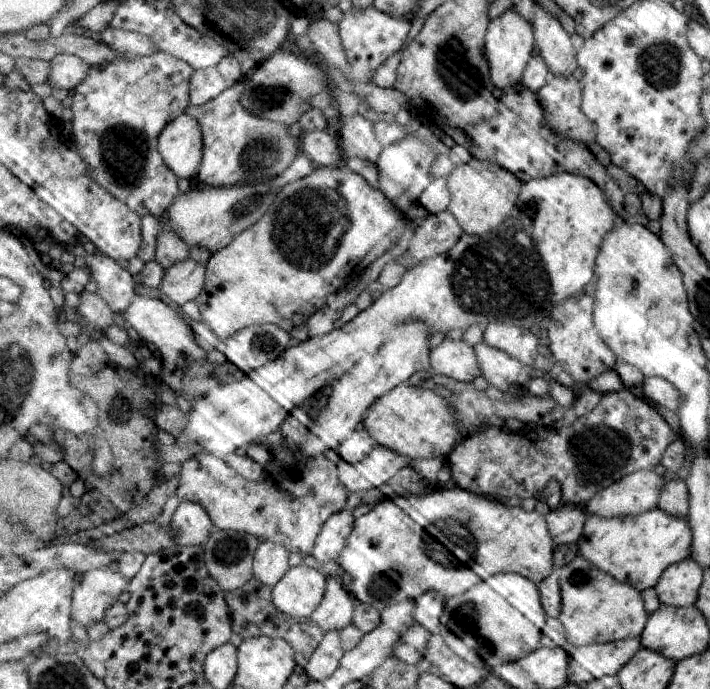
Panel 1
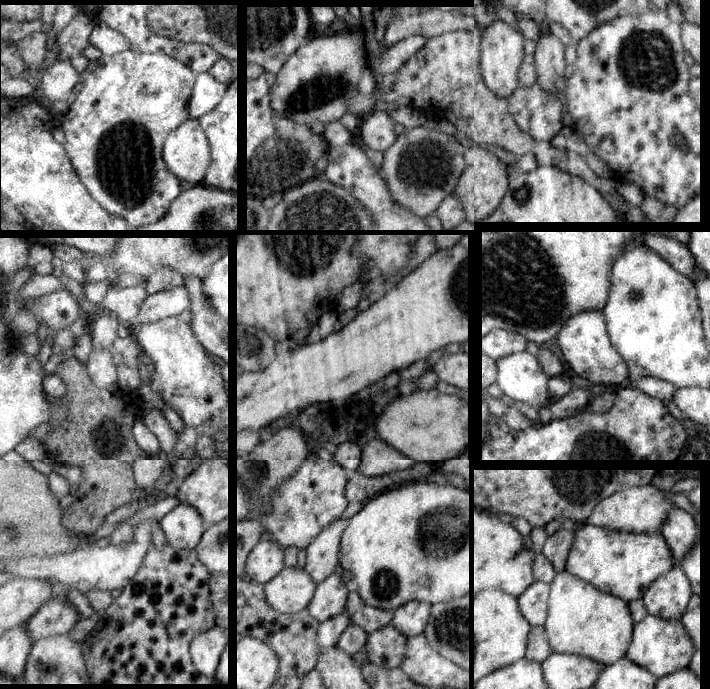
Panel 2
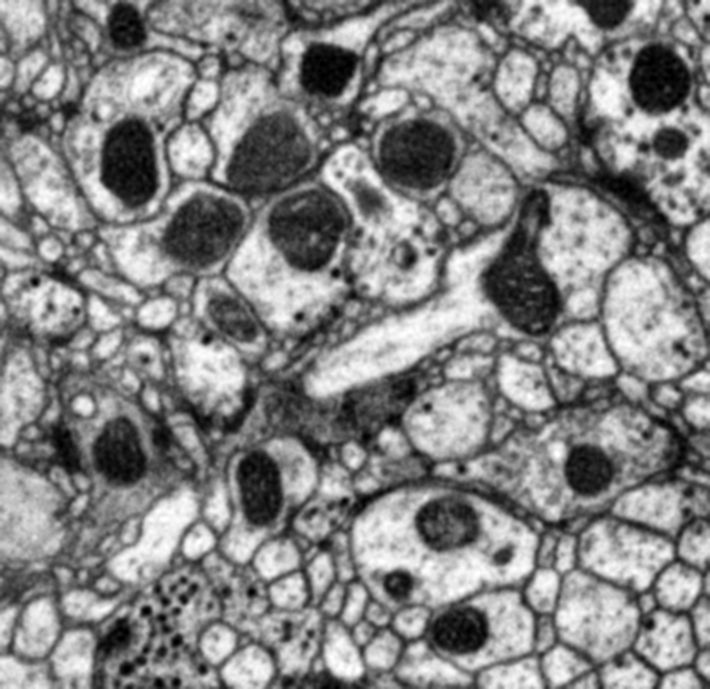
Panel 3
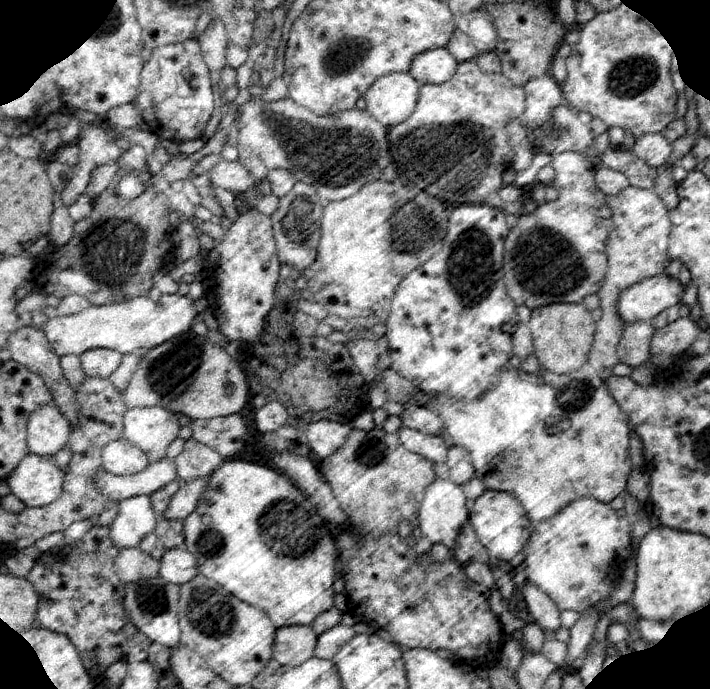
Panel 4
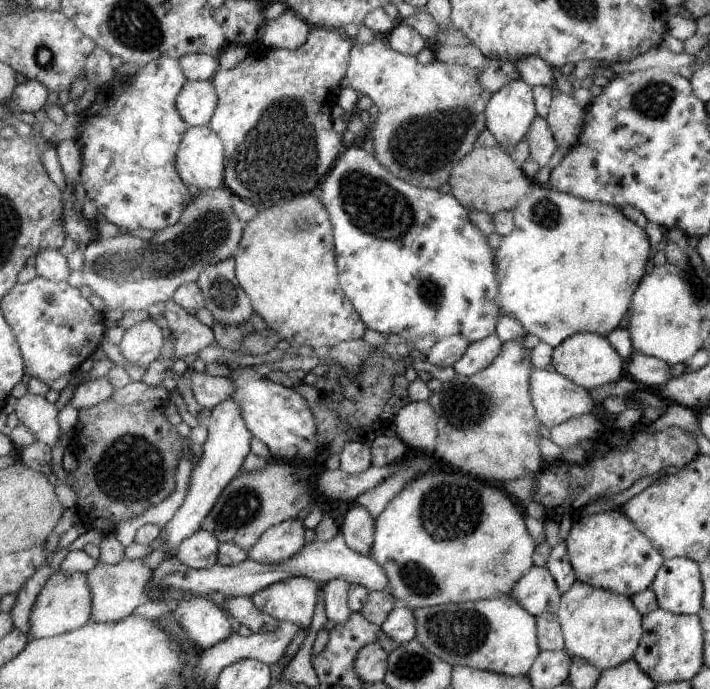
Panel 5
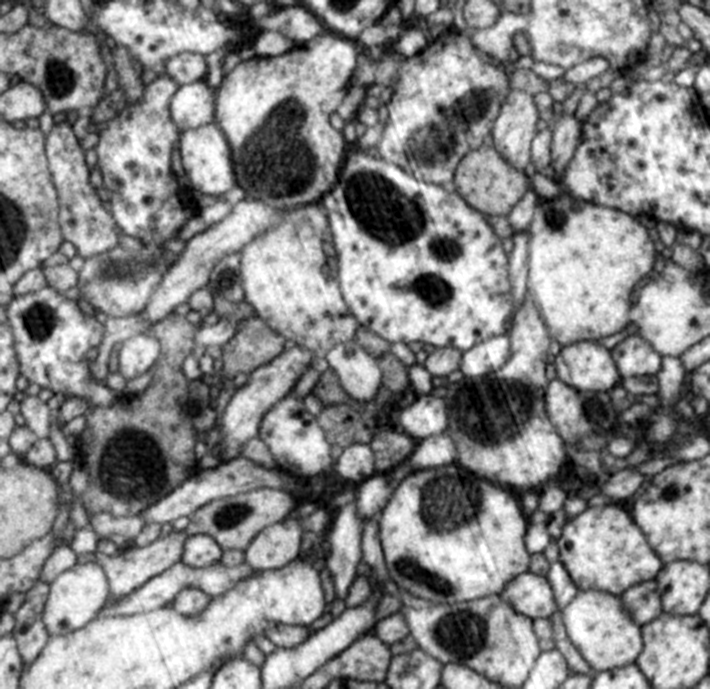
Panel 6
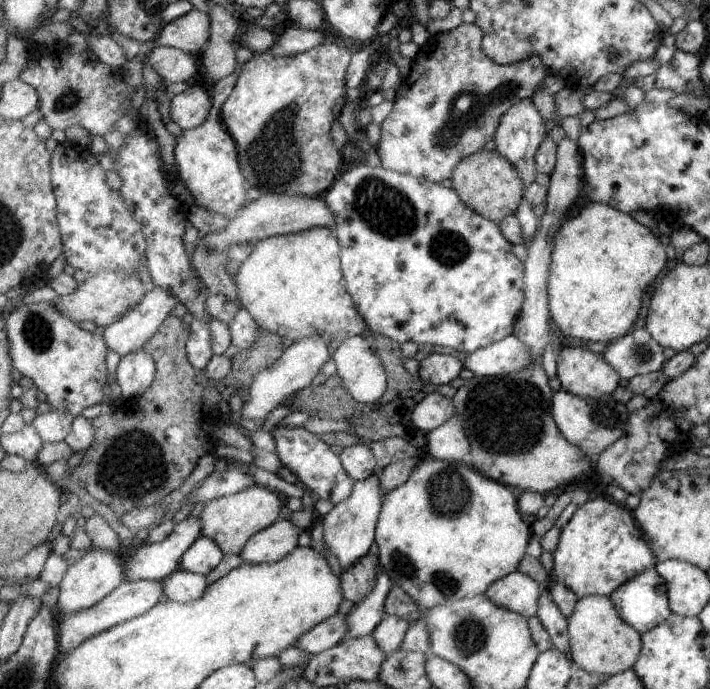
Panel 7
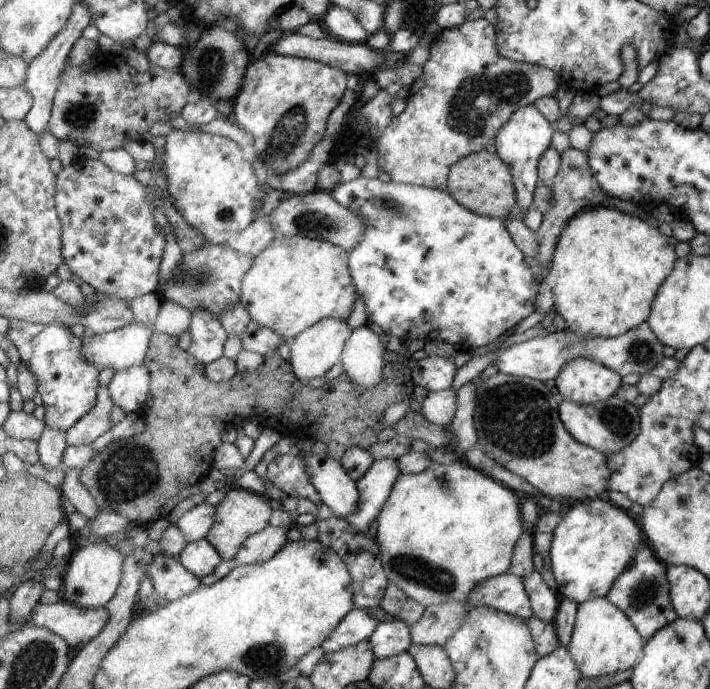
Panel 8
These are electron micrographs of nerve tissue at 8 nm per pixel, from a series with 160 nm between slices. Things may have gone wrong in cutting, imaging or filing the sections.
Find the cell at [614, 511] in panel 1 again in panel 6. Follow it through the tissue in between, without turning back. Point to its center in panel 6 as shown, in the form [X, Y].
[688, 512]

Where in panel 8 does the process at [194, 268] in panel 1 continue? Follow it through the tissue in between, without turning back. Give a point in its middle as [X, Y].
[131, 388]

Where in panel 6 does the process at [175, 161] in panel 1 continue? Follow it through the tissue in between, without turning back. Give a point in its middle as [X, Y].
[207, 155]

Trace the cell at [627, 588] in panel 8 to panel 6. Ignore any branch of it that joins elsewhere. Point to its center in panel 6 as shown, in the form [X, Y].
[645, 602]

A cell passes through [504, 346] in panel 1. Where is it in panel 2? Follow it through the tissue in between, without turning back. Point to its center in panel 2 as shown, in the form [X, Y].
[500, 344]

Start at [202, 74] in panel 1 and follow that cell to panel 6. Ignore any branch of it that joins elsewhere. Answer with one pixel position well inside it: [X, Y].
[195, 104]

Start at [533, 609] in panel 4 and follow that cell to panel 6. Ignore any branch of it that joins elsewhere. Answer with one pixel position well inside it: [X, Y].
[636, 357]

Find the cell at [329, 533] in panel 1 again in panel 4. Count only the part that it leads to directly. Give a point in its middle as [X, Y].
[160, 476]

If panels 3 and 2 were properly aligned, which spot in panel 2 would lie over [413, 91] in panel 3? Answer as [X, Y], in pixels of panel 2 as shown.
[423, 97]

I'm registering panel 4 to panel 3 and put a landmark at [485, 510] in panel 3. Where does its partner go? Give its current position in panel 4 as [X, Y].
[317, 552]

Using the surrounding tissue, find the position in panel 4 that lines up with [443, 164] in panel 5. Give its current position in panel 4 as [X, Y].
[548, 291]

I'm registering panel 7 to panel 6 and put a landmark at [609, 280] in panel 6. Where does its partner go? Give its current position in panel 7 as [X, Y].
[609, 280]

